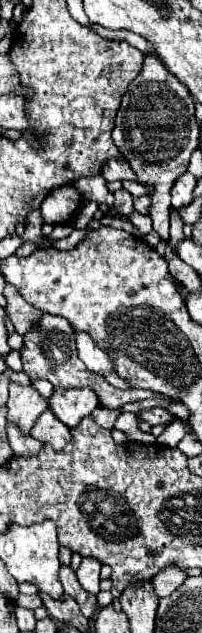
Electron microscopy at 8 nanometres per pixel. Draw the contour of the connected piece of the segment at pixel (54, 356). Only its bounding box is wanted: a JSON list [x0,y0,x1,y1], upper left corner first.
[20,314,164,408]

